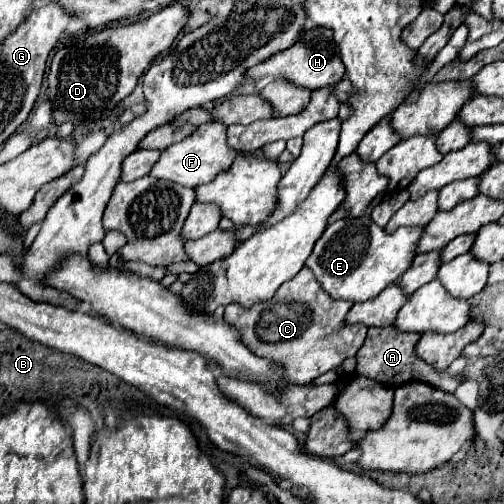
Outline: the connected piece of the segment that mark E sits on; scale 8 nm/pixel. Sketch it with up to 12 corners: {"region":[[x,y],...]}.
{"region":[[366,215],[326,227],[306,267],[334,299],[396,283],[424,227]]}

